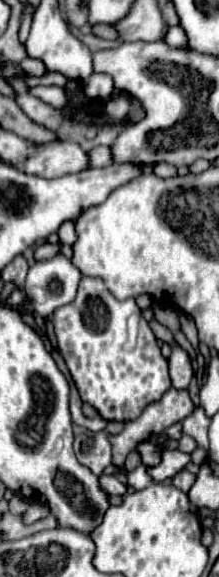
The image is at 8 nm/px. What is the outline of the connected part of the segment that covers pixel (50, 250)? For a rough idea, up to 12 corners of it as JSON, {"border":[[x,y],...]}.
{"border":[[42,243],[34,249],[36,261],[46,261],[58,255],[60,247]]}

